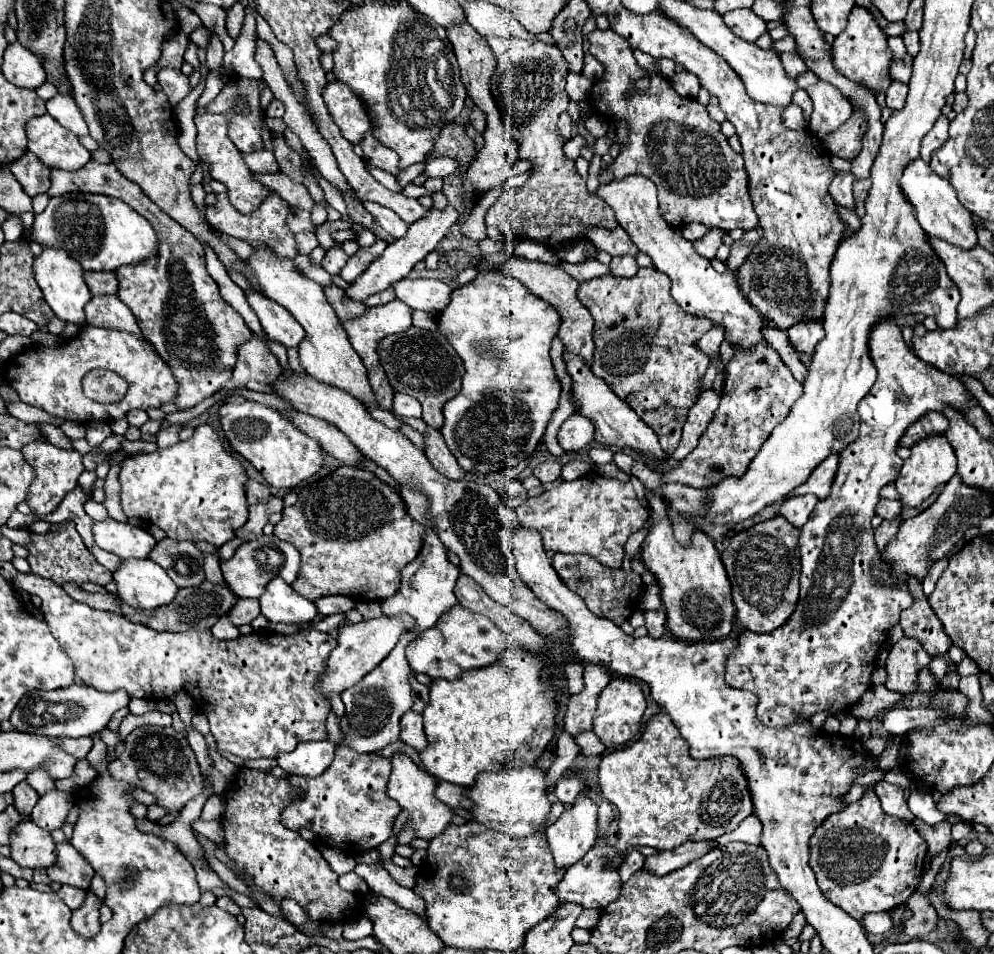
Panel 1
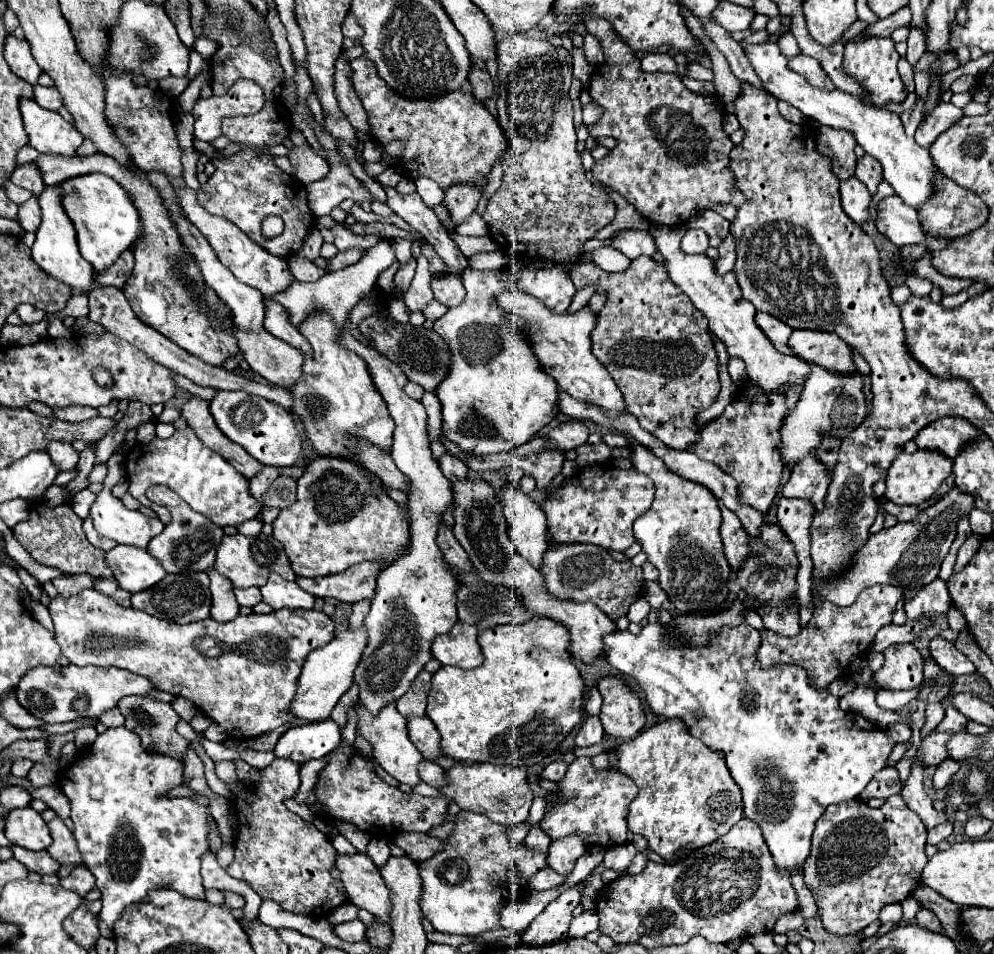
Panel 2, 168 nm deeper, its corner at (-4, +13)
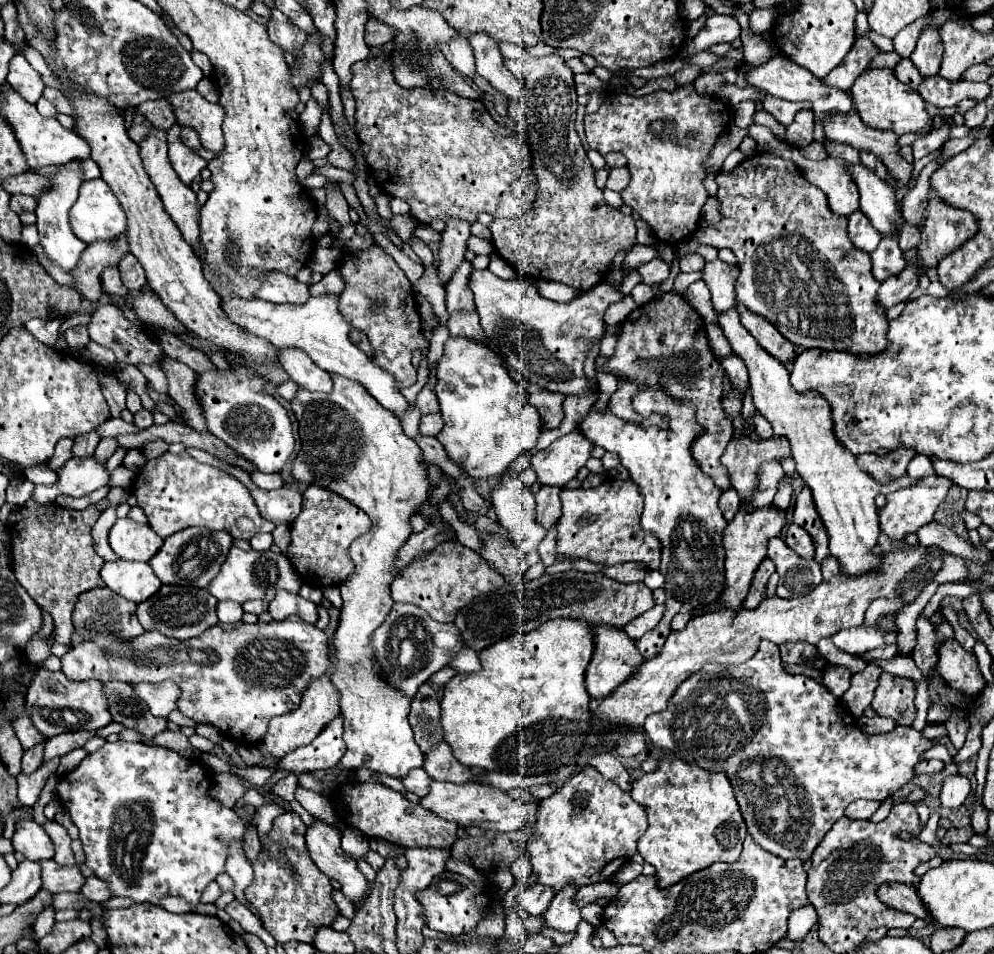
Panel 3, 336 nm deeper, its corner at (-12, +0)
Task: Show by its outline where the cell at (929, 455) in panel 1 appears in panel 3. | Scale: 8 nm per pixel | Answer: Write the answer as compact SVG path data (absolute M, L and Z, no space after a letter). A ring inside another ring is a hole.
M926 476L922 478L918 484L910 486L910 488L902 488L898 492L892 492L886 496L886 506L882 510L878 510L878 522L880 522L880 530L890 538L890 540L902 540L906 534L916 532L918 528L926 526L928 522L932 522L932 516L936 512L936 508L940 506L940 502L946 498L948 490L950 490L952 482L948 478L942 476Z

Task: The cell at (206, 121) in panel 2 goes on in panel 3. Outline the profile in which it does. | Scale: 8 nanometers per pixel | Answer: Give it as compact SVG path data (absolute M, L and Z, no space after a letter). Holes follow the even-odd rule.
M184 90L180 94L170 94L168 102L174 110L176 124L194 128L198 132L202 148L216 152L216 154L224 148L222 106L204 100L196 90Z

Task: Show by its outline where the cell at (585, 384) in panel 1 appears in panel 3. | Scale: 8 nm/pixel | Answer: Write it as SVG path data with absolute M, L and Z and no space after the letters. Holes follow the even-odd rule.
M472 268L470 290L474 292L476 312L490 342L500 348L506 362L538 386L568 394L588 394L590 386L584 376L584 360L590 346L604 336L604 312L610 304L620 302L624 294L616 292L606 280L584 292L580 298L558 304L538 294L532 280L502 280L488 270Z

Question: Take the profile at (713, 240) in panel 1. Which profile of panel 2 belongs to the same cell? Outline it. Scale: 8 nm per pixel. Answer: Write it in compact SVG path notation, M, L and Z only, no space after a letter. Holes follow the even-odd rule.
M688 229L686 237L682 239L682 249L686 253L706 253L706 249L710 247L708 241L710 241L710 237L708 237L706 231L702 231L702 229Z

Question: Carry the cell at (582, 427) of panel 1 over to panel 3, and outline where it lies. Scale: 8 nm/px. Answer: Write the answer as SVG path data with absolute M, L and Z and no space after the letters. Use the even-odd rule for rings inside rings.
M574 430L568 436L554 440L546 450L534 454L532 466L542 484L564 488L564 484L576 478L578 470L586 464L590 450L592 444L586 442L578 430Z

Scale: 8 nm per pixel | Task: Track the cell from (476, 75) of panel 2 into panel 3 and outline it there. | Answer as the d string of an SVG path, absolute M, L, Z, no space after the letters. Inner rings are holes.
M456 34L448 44L440 44L438 50L454 66L454 70L458 70L470 78L476 74L474 72L474 52L472 52L472 46L466 36Z

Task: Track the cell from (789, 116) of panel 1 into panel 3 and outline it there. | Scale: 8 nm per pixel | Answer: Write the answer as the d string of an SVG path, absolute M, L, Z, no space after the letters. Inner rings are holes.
M800 110L794 118L794 122L786 128L786 140L796 146L804 148L814 142L814 118L812 110Z

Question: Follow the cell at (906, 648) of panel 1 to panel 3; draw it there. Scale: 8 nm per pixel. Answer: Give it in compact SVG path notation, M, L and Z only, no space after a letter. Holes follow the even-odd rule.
M882 672L880 684L876 688L876 694L870 706L878 716L892 718L896 726L912 726L916 718L914 694L916 690L910 678Z

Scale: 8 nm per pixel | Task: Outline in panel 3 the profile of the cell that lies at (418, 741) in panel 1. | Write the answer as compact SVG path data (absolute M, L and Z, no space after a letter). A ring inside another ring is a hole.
M440 742L434 750L430 750L424 762L424 770L430 774L432 780L444 780L454 784L466 784L476 780L472 770L454 758L446 742Z

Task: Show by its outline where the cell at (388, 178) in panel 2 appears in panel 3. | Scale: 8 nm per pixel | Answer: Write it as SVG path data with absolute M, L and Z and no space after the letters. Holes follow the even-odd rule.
M378 194L376 196L376 206L378 206L378 214L382 220L390 220L392 212L390 212L390 196L386 194Z

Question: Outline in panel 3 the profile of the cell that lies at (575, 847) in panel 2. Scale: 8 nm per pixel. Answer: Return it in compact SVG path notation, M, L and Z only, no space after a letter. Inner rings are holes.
M566 886L562 894L556 894L550 908L544 914L544 926L558 930L558 932L574 932L580 922L580 908L572 904L572 896L576 890L572 886Z

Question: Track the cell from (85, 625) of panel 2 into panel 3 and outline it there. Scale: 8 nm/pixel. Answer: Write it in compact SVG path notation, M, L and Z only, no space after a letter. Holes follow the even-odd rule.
M286 618L282 622L256 622L256 624L222 624L208 628L202 636L194 640L172 640L158 632L144 632L132 640L116 640L110 634L96 634L96 638L86 640L78 646L72 646L70 652L62 658L62 672L70 680L122 680L122 682L162 682L174 680L182 696L178 700L178 710L194 722L216 726L226 738L238 744L256 744L262 734L266 734L266 726L270 718L292 712L300 706L302 692L308 684L322 674L326 674L330 660L330 644L324 630L318 630L314 624L302 622L302 618Z

